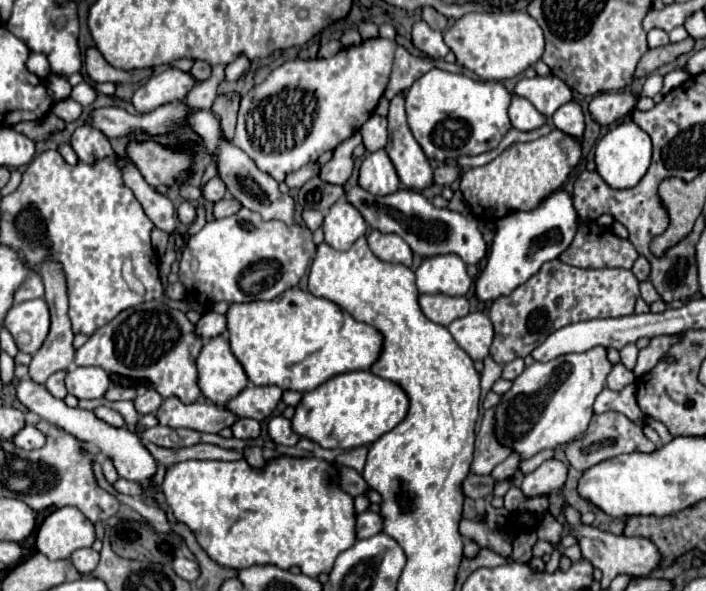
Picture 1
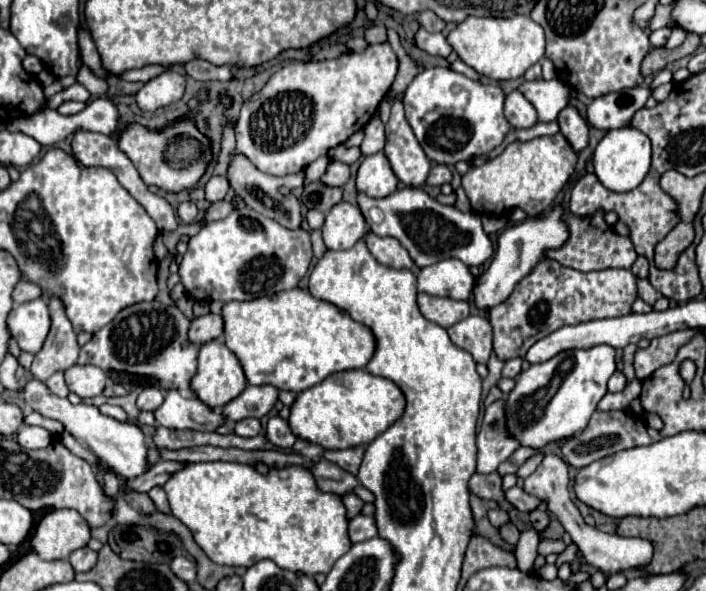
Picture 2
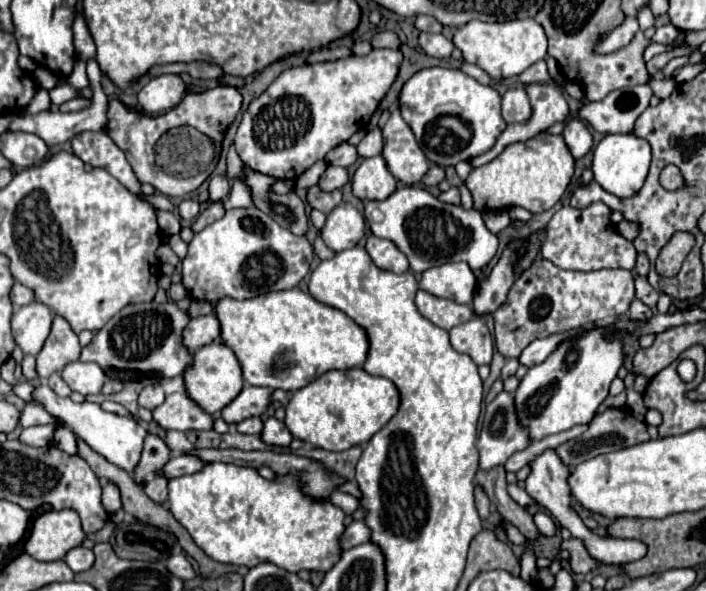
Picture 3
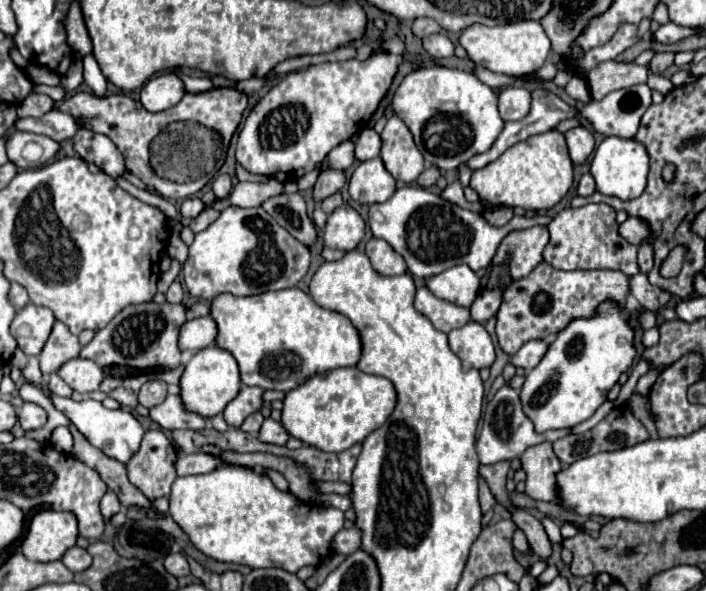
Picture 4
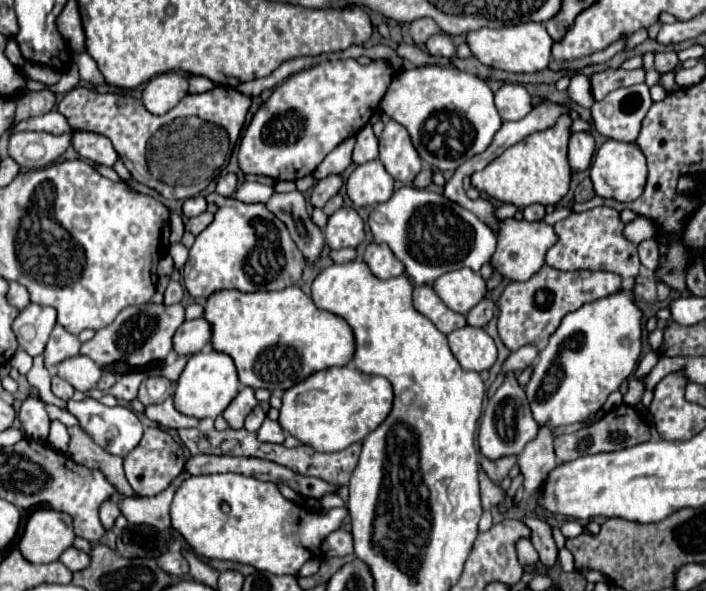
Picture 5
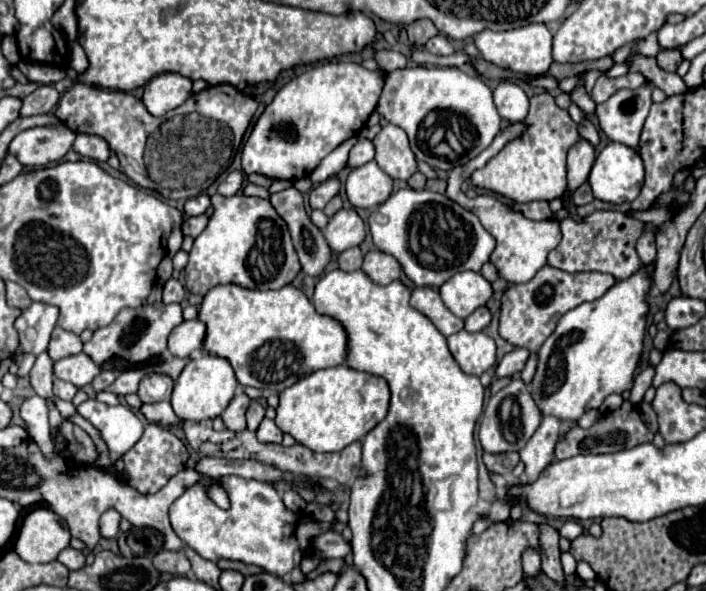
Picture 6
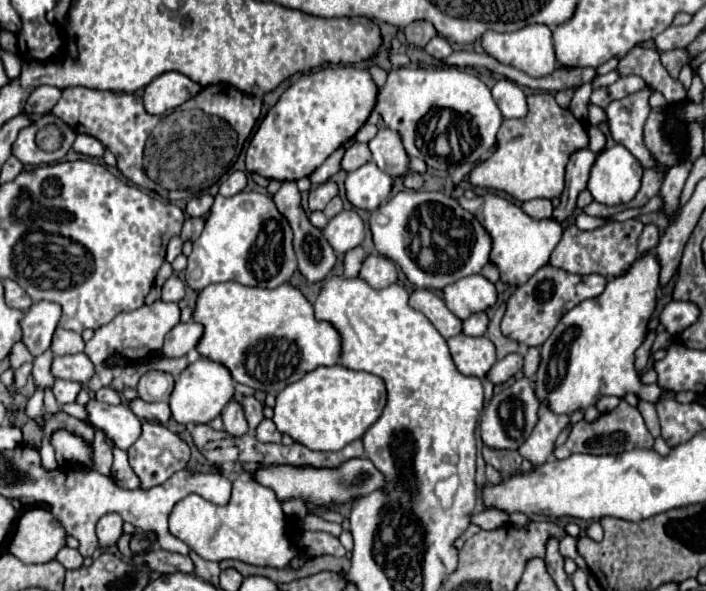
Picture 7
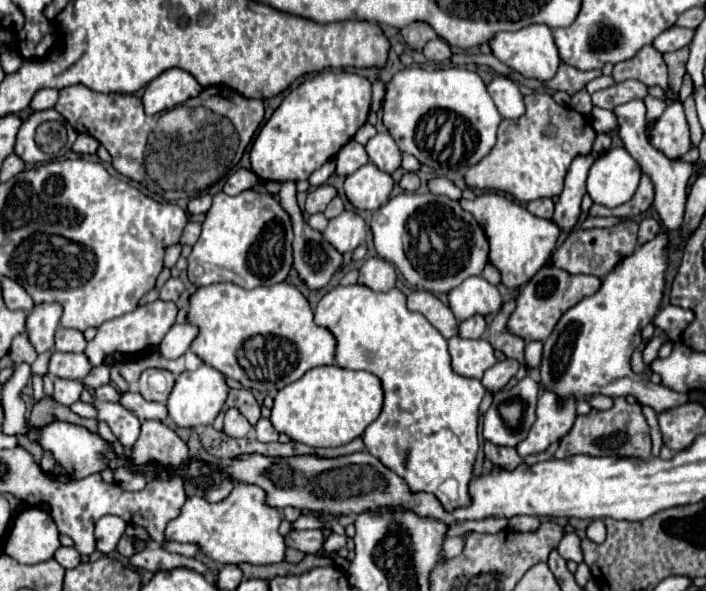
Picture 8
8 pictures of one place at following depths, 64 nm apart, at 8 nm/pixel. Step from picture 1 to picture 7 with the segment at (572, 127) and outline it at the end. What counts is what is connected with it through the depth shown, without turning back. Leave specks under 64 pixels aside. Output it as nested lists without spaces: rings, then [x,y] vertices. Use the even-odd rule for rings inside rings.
[[[588,148],[578,150],[570,156],[570,162],[566,166],[566,186],[564,186],[564,192],[560,196],[558,208],[554,208],[554,218],[556,220],[564,222],[574,214],[578,194],[586,188],[588,174],[590,174],[590,168],[592,168],[594,160],[596,160],[596,154]]]

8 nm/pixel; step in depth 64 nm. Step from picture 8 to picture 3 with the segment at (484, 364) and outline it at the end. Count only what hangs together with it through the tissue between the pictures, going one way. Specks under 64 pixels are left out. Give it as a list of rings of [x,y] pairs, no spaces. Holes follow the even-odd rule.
[[[480,316],[450,330],[450,344],[456,352],[468,354],[478,366],[492,362],[492,336]]]

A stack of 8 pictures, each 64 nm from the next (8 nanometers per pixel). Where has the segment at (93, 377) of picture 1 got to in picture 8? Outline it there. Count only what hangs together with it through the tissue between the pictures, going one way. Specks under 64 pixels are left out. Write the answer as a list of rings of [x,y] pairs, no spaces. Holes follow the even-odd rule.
[[[52,352],[48,372],[58,378],[72,378],[82,380],[90,372],[90,362],[86,354],[72,354],[72,352]]]

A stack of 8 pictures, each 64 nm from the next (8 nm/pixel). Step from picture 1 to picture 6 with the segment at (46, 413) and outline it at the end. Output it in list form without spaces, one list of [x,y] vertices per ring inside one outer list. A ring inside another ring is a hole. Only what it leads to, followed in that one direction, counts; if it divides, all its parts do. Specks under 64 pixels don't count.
[[[86,400],[76,410],[80,416],[90,420],[102,432],[102,438],[108,444],[112,454],[122,456],[142,436],[142,430],[144,430],[142,422],[124,404],[108,406],[98,400]]]

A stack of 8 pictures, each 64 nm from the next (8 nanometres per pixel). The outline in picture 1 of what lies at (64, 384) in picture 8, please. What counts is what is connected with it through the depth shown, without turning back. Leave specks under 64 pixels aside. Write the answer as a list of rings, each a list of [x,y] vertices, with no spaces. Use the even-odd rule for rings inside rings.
[[[56,372],[44,384],[48,388],[48,392],[52,396],[56,396],[56,398],[66,398],[66,394],[68,394],[66,392],[66,386],[64,386],[64,376],[66,376],[66,372]]]

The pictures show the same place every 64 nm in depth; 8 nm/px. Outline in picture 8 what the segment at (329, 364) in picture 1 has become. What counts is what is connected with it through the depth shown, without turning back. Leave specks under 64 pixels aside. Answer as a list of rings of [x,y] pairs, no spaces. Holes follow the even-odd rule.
[[[232,282],[200,286],[190,296],[188,322],[198,328],[190,350],[250,390],[272,394],[302,378],[310,368],[334,364],[334,336],[314,324],[308,300],[286,282],[254,290]]]

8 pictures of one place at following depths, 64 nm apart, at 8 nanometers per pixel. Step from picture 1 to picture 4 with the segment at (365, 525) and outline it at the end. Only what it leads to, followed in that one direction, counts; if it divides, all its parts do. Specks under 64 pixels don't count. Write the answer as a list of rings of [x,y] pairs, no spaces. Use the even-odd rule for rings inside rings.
[[[342,528],[334,538],[332,538],[332,552],[334,554],[352,554],[356,552],[360,546],[360,532],[356,532],[356,528]]]

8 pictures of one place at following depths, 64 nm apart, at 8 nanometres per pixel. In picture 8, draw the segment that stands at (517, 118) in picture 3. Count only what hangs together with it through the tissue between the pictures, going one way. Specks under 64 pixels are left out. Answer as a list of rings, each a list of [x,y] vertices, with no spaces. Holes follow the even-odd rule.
[[[502,74],[494,76],[488,84],[488,94],[492,96],[502,118],[520,118],[524,114],[522,94],[512,78]]]

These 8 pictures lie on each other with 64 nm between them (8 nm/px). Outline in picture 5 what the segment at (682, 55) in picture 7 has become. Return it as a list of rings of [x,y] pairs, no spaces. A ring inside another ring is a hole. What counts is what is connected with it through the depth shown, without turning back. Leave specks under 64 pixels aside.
[[[658,52],[654,68],[658,72],[670,72],[670,70],[676,70],[678,64],[680,64],[680,60],[678,60],[676,52]]]

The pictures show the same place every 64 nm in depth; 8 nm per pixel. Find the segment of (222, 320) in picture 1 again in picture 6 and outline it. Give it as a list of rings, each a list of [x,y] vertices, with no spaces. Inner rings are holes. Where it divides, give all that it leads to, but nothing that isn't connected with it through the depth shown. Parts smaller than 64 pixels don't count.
[[[200,320],[182,322],[168,336],[168,350],[178,358],[188,358],[192,350],[202,348],[206,326]]]

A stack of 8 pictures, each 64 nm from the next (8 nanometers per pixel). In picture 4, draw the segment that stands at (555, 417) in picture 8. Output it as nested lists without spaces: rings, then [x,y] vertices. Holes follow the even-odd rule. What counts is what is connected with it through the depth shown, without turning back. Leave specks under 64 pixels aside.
[[[540,442],[530,446],[520,456],[522,470],[526,472],[526,494],[534,500],[558,502],[556,496],[556,472],[562,468],[552,450],[552,442]]]

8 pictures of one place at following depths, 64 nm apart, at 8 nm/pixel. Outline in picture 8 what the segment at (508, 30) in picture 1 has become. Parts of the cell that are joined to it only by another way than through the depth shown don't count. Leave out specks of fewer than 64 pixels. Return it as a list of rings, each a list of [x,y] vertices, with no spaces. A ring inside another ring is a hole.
[[[530,24],[522,30],[516,30],[516,32],[498,32],[494,36],[494,40],[490,42],[490,48],[492,48],[492,54],[500,62],[504,62],[508,68],[522,74],[524,78],[548,82],[556,76],[558,66],[560,66],[560,54],[554,44],[552,30],[546,24]]]

